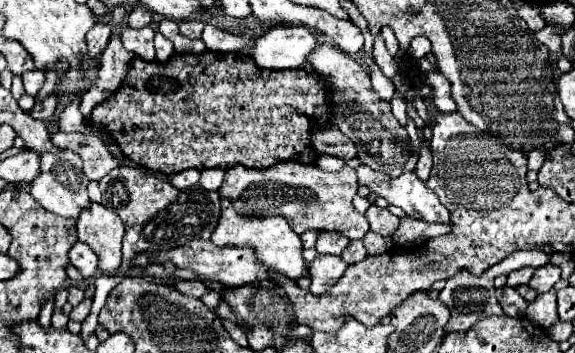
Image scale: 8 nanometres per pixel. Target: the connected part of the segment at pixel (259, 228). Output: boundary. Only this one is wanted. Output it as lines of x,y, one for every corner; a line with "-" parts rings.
221,198
221,218
219,224
211,236
211,240
217,246
255,246
259,262
265,266
271,266
273,270
279,270
291,280
299,280
303,274
307,274
307,264
301,258
301,240
291,230
287,220
283,216
271,216
271,218
249,218
243,214
237,214
229,198

